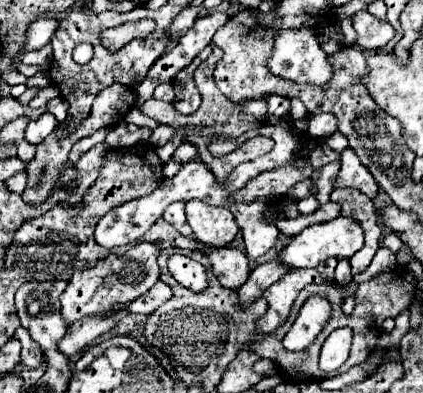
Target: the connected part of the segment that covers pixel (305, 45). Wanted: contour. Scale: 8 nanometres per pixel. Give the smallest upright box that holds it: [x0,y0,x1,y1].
[269,26,331,84]

